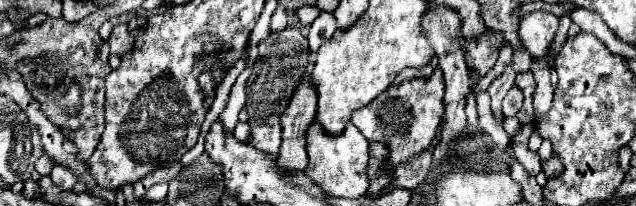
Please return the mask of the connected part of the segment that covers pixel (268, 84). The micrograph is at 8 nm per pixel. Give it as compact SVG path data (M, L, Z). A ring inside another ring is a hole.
M288 27L282 33L272 33L258 47L260 57L254 65L252 77L248 79L248 103L246 103L248 125L250 125L248 145L272 157L278 155L278 147L280 147L280 131L282 131L280 113L284 113L298 81L306 75L308 53L310 49L308 49L306 37L302 37L300 29L294 29L294 27Z

